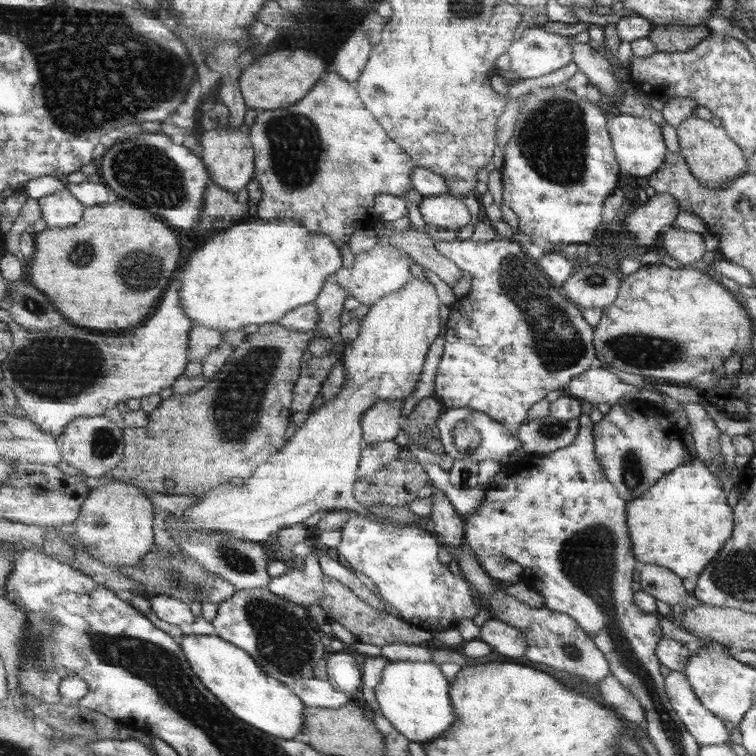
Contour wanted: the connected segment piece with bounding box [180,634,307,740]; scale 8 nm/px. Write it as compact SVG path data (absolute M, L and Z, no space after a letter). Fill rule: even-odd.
M188 634L180 644L203 684L217 695L217 699L221 700L231 713L261 728L263 732L287 740L301 740L307 708L305 702L301 701L300 696L284 681L269 676L261 665L257 664L254 656L219 636Z

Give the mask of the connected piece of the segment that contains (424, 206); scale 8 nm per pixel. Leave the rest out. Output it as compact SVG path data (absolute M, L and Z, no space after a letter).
M451 193L424 197L418 208L426 223L457 232L473 222L473 212L462 197Z

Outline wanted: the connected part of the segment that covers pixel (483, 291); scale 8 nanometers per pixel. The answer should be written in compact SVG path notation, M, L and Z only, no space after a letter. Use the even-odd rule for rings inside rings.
M499 238L491 242L475 242L473 239L468 240L436 240L436 249L450 258L457 266L460 266L465 273L471 273L471 289L469 292L450 306L450 314L447 320L447 327L445 331L445 345L440 364L436 370L435 375L435 393L434 396L440 399L446 409L449 408L472 408L479 412L484 412L507 428L515 431L520 427L533 413L533 405L540 403L541 400L547 398L549 392L559 390L565 393L568 384L575 376L581 375L583 372L589 371L591 368L598 367L602 361L597 358L596 345L594 344L594 335L596 327L589 324L589 321L584 317L584 311L579 308L575 303L565 297L559 287L553 284L553 281L548 278L546 274L539 267L537 261L529 257L525 251L521 250L521 244L511 239Z

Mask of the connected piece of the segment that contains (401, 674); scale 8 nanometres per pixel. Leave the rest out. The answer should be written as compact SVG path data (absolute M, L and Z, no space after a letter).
M385 661L382 679L375 687L375 694L381 713L393 726L409 740L423 745L439 740L457 718L457 710L451 704L451 686L452 683L433 661Z

